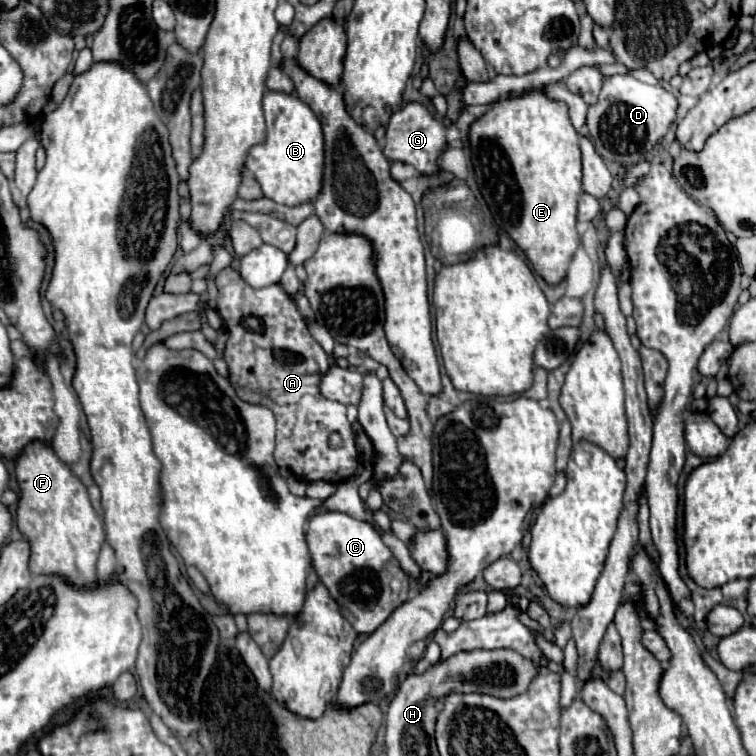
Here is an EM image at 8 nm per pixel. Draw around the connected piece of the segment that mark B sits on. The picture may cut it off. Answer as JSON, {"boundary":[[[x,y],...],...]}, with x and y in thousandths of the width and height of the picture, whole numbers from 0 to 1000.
{"boundary":[[[361,119],[351,122],[348,146],[353,151],[353,185],[329,198],[324,222],[345,243],[345,251],[353,262],[380,272],[414,267],[427,246],[430,212],[430,185],[422,156],[390,124]]]}

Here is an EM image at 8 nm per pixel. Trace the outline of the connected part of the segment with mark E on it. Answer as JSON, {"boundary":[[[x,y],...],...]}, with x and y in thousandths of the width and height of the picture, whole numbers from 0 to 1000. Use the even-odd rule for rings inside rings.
{"boundary":[[[716,119],[668,127],[655,135],[652,146],[647,146],[631,161],[626,161],[620,185],[626,201],[628,235],[657,299],[684,320],[684,325],[694,333],[697,344],[702,347],[705,357],[724,376],[734,378],[745,373],[750,352],[758,336],[763,333],[763,328],[769,325],[761,294],[763,294],[763,267],[766,259],[771,257],[766,183],[753,159],[750,140],[745,135],[721,130]]]}

